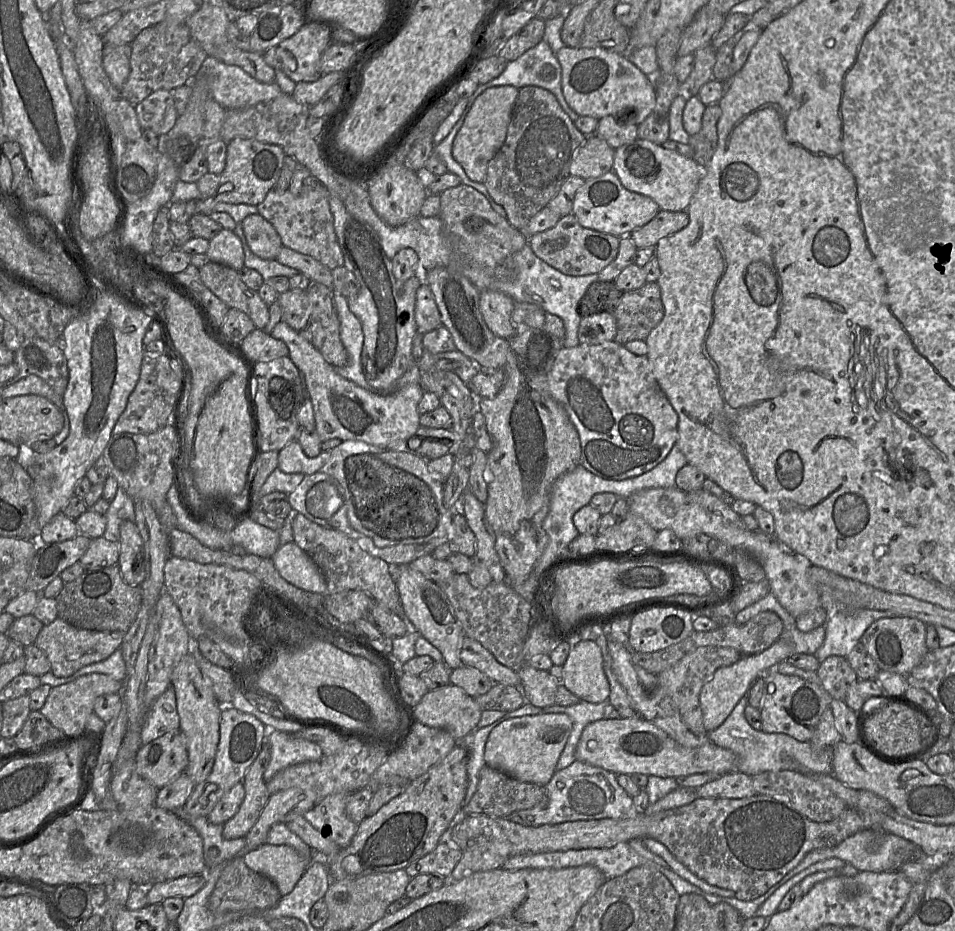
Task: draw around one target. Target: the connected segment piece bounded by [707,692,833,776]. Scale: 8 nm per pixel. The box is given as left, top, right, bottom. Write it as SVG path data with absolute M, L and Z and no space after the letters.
M748 692L740 699L727 719L715 730L707 732L707 739L717 746L732 751L737 757L737 771L750 776L766 771L790 770L805 775L832 774L833 747L814 753L809 742L800 742L784 733L755 730L747 722L744 710Z

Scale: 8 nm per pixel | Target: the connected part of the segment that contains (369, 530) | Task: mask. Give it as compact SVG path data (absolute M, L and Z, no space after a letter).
M358 440L342 441L330 451L330 458L320 469L333 476L345 491L350 491L349 522L351 527L370 537L378 547L405 544L424 544L434 538L440 538L451 531L452 512L444 507L439 508L430 487L420 478L399 468L381 461L376 455L388 450Z

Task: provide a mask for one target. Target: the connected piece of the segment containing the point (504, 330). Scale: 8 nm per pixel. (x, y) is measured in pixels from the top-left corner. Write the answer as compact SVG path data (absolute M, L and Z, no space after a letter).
M481 291L480 310L495 336L510 340L517 334L517 327L512 322L514 305L515 301L502 292Z

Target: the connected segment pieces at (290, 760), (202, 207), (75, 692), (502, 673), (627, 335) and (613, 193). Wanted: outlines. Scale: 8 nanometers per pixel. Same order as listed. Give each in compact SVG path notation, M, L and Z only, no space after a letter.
M268 731L267 743L271 758L264 773L268 783L279 771L301 763L316 762L323 757L322 749L314 742L293 736L293 733Z
M247 138L232 139L227 143L226 163L219 175L218 189L214 195L196 200L196 213L209 216L213 212L213 207L220 202L257 206L278 181L285 155L278 145Z
M90 673L74 681L52 687L51 691L39 710L46 719L56 728L67 734L76 734L86 729L86 721L94 712L94 703L99 696L115 694L122 687L122 682L107 674Z
M466 634L463 636L460 658L463 665L478 669L495 683L516 686L521 690L517 671L502 665L480 642Z
M657 282L623 294L615 312L617 332L614 341L625 345L644 340L664 317L661 291Z
M611 171L600 177L585 180L573 200L572 214L584 228L617 237L629 234L651 221L662 210L648 196L627 190Z

